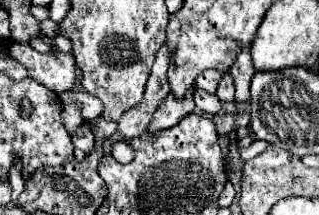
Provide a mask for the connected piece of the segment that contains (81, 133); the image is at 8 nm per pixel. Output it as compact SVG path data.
M84 121L72 136L72 142L75 148L83 150L85 153L89 153L94 148L94 135L89 129L89 125Z

